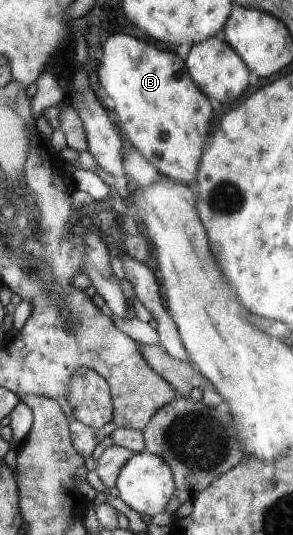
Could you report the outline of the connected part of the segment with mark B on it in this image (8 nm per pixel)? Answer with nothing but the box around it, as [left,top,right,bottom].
[98,35,212,186]

